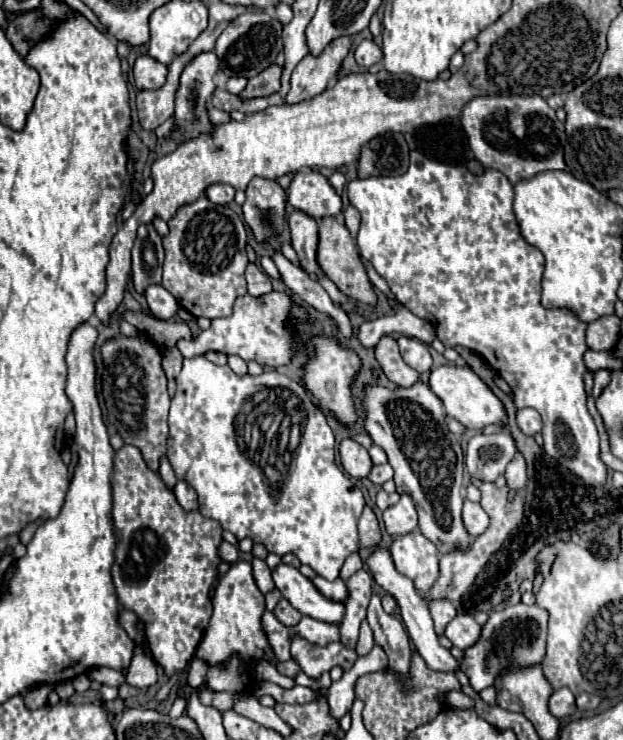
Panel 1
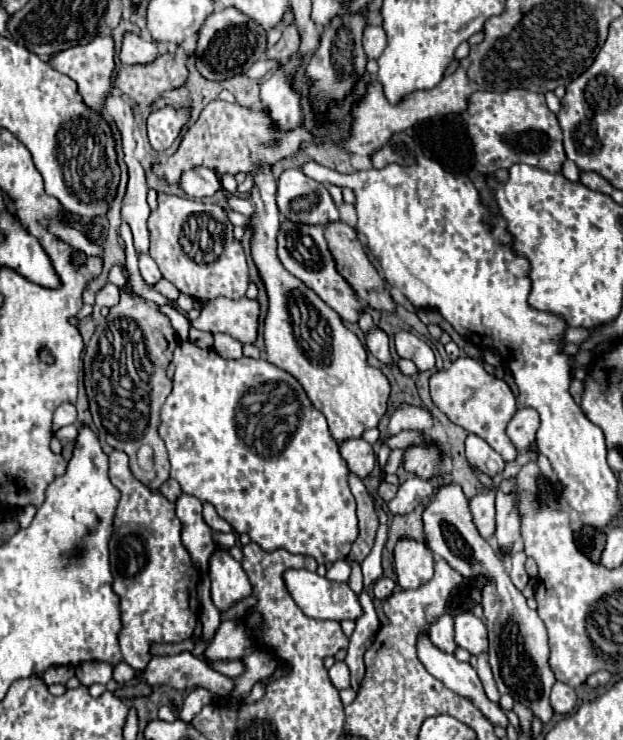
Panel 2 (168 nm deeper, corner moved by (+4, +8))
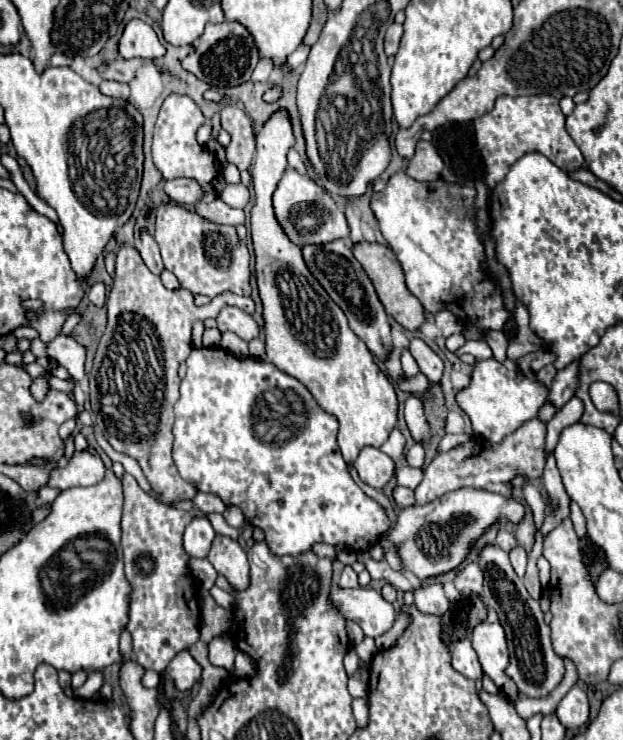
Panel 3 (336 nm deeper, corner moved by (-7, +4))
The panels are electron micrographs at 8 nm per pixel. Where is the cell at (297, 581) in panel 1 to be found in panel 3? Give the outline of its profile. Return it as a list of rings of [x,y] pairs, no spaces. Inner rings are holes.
[[[338,585],[330,587],[328,603],[348,621],[354,621],[362,627],[364,635],[378,637],[386,633],[396,617],[392,603],[384,601],[380,593],[370,587],[344,589]]]

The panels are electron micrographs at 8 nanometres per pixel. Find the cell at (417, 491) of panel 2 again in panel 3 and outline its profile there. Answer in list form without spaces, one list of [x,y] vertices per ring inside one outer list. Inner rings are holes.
[[[540,419],[526,421],[520,429],[510,433],[504,443],[488,443],[486,439],[472,439],[470,443],[450,449],[448,453],[440,453],[426,469],[424,479],[416,487],[416,505],[430,503],[440,495],[464,489],[464,487],[484,487],[486,483],[508,483],[514,475],[528,475],[530,479],[540,479],[544,471],[544,439],[546,439],[546,423]]]

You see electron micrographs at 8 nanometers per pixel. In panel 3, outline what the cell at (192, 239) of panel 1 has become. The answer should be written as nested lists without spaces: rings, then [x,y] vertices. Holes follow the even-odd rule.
[[[168,201],[156,209],[154,239],[160,245],[164,267],[172,271],[180,285],[190,293],[216,297],[224,291],[232,291],[236,295],[250,297],[250,253],[248,247],[238,239],[236,227],[208,221],[194,209]]]

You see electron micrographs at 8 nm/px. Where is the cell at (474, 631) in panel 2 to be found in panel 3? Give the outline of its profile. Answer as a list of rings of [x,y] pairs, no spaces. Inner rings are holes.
[[[478,623],[472,629],[472,647],[478,653],[482,671],[498,685],[498,689],[506,695],[506,697],[516,697],[516,685],[512,683],[512,679],[508,679],[508,675],[504,673],[506,665],[508,665],[508,647],[506,647],[506,639],[504,639],[504,629],[500,627],[500,623]]]

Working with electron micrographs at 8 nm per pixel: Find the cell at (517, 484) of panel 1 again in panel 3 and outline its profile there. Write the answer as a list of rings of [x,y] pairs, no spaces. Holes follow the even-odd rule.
[[[516,545],[516,547],[510,551],[510,561],[512,561],[514,571],[522,577],[524,571],[526,571],[526,551],[524,551],[522,545]]]

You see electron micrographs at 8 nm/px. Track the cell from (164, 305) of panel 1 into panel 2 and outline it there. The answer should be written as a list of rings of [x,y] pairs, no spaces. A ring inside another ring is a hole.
[[[141,253],[139,255],[139,271],[145,279],[147,285],[155,285],[159,279],[161,279],[161,273],[159,273],[159,267],[157,263],[151,259],[149,253]]]

